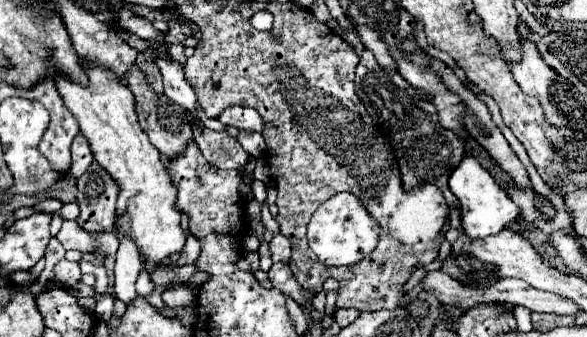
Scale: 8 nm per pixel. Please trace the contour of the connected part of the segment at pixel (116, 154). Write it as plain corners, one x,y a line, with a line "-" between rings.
81,60
81,64
89,78
85,86
71,82
61,74
55,74
55,86
65,106
77,118
81,132
89,140
95,162
117,182
117,230
123,230
131,236
137,248
147,256
143,268
151,272
161,264
161,260
181,252
185,246
185,232
179,226
181,214
175,208
177,188
161,162
161,154
149,142
137,122
131,90
121,84
113,72
105,72
105,68
97,68
97,64
85,64
85,60

